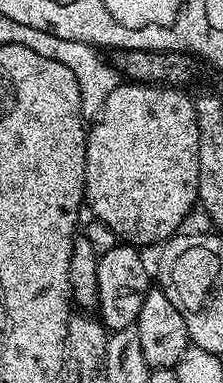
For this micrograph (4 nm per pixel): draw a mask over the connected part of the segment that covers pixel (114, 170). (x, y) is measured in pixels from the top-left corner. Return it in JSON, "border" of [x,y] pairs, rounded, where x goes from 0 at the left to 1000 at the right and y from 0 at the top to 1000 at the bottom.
{"border":[[[538,214],[534,222],[507,235],[507,245],[489,245],[489,256],[471,266],[471,277],[453,287],[453,298],[426,305],[417,321],[404,326],[390,347],[390,389],[381,392],[381,486],[390,499],[381,504],[381,533],[399,546],[408,540],[404,561],[430,574],[471,580],[471,590],[489,590],[489,601],[507,601],[507,611],[538,629],[565,632],[592,642],[655,642],[655,640],[726,640],[735,632],[767,624],[771,616],[789,614],[807,603],[803,595],[821,585],[821,572],[857,554],[857,540],[879,540],[888,525],[888,298],[874,295],[874,266],[870,258],[848,248],[834,251],[834,238],[807,235],[785,225],[682,225],[673,219],[610,219],[601,214]]]}

